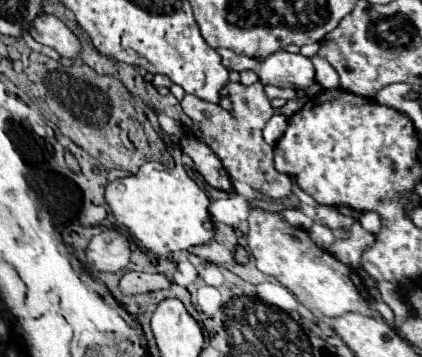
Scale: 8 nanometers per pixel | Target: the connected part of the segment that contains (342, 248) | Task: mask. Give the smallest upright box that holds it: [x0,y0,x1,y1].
[328,222,374,268]

